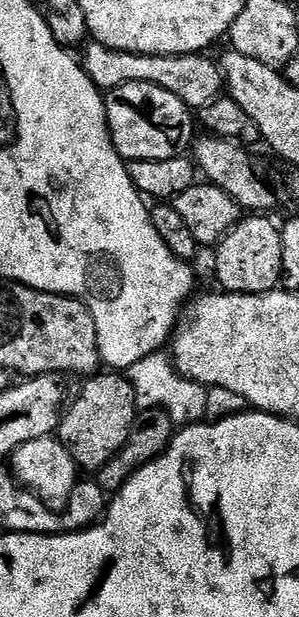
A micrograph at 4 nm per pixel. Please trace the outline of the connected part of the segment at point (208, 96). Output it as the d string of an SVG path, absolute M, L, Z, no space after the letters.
M91 42L86 45L87 53L81 56L81 63L87 70L87 77L100 90L110 90L125 82L144 80L150 84L160 84L177 94L193 110L202 110L213 100L220 99L225 88L223 69L210 60L210 55L190 52L184 56L150 56L141 52L119 51L107 48L101 43Z

